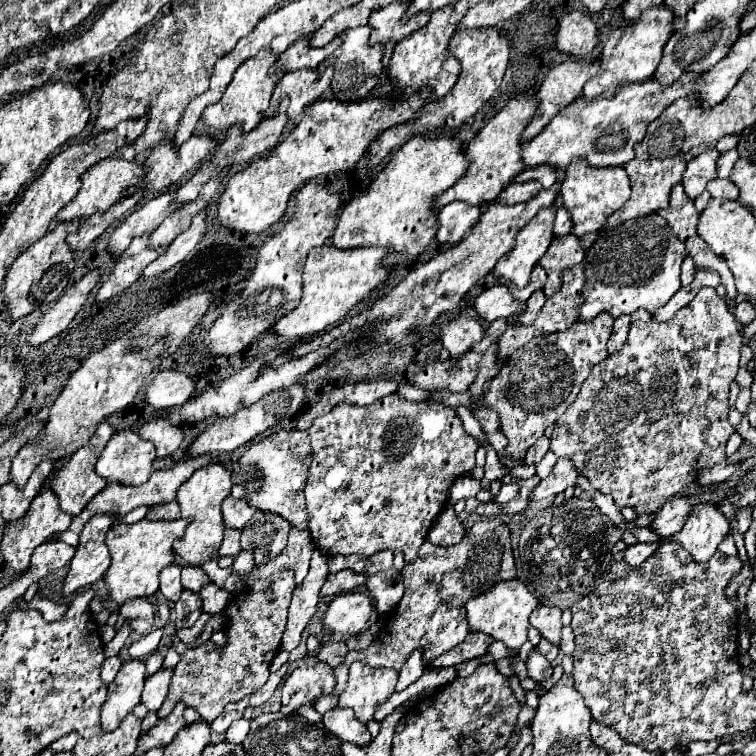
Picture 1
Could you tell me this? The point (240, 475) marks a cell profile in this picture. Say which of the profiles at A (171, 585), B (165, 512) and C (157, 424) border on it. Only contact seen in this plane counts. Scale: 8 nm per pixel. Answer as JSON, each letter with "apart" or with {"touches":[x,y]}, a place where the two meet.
{"A":"apart","B":"apart","C":"apart"}

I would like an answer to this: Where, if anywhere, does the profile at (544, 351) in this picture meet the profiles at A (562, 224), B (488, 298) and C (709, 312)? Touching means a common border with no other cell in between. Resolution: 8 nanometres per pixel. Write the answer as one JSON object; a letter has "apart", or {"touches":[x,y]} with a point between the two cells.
{"A":"apart","B":"apart","C":{"touches":[580,388]}}

